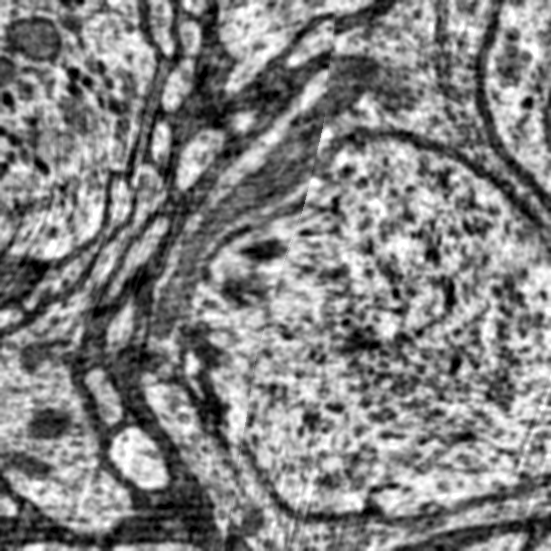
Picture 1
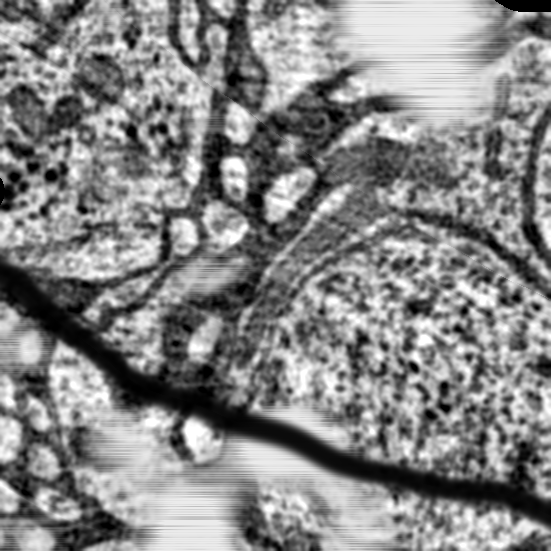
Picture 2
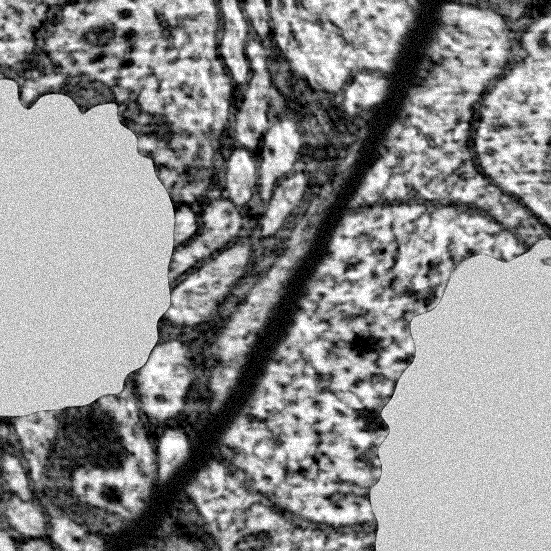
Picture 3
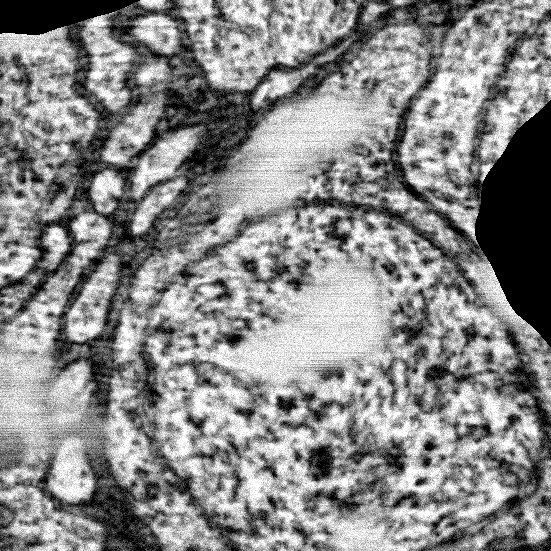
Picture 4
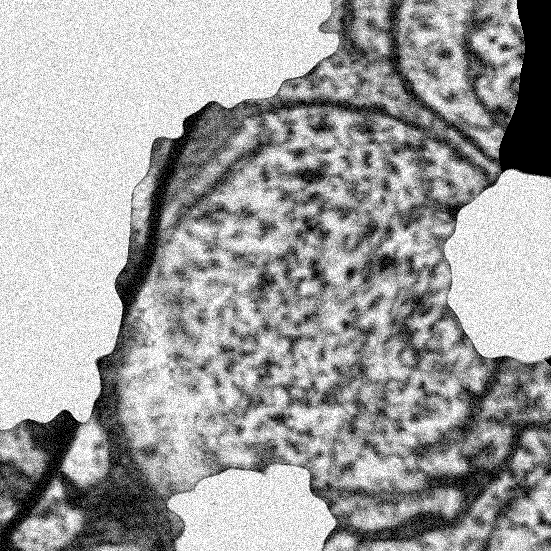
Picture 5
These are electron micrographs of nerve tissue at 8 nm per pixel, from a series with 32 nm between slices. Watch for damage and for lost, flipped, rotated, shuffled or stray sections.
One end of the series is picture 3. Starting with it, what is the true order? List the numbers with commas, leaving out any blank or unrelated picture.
3, 4, 5, 2, 1

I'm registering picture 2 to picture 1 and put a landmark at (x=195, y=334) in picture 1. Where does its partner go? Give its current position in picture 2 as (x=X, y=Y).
(x=268, y=372)

